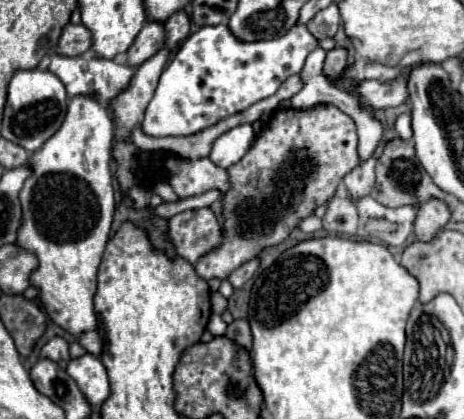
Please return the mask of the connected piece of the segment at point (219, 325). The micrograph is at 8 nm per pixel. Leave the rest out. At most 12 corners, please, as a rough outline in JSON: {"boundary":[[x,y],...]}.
{"boundary":[[218,314],[210,316],[208,330],[214,336],[224,336],[226,322]]}

